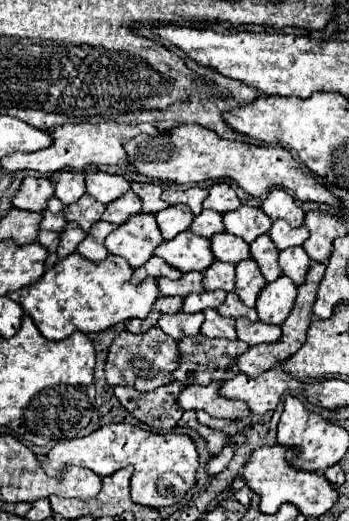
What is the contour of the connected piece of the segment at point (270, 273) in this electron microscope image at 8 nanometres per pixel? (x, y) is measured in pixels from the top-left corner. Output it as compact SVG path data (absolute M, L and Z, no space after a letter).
M261 235L251 243L251 257L261 267L261 273L267 281L275 281L281 275L281 267L277 265L279 249L269 239L269 235Z

